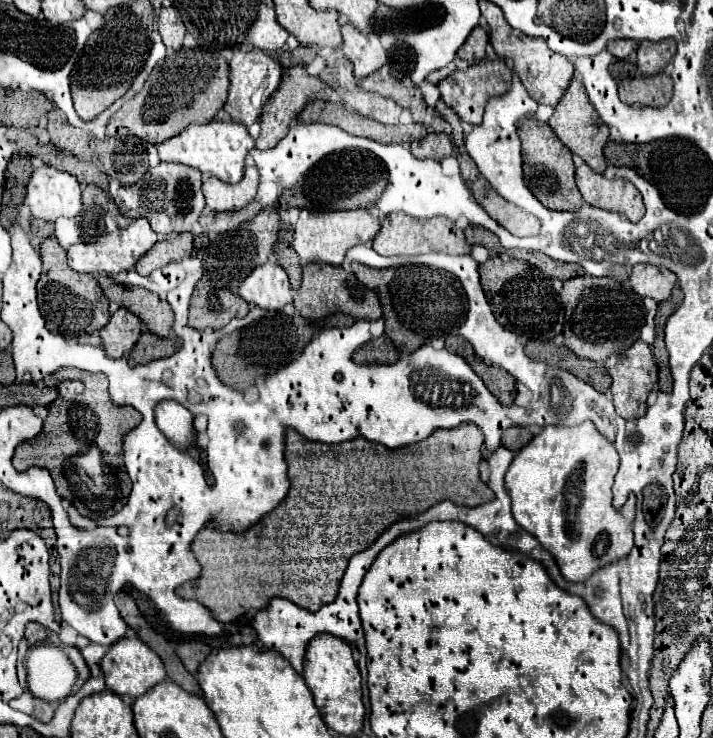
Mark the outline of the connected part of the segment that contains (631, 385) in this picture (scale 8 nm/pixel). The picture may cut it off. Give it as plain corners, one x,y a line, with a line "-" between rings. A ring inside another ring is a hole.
636,340
626,352
610,354
610,358
606,362
606,368
608,368
608,374
612,378
610,390
612,390
612,396
614,396
616,412
622,418
626,418
626,420
634,420
634,418
644,416
644,412
646,412
646,398
648,398
650,390
654,388
654,384
658,382
658,366
654,362
652,348
646,342

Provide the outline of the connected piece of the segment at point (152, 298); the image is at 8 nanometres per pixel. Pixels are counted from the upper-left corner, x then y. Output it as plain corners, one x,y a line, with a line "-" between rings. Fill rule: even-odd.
98,274
98,282
110,302
130,308
130,312
136,314
152,334
162,338
170,334
174,314
166,300
160,300
156,294
138,286
120,286
108,274

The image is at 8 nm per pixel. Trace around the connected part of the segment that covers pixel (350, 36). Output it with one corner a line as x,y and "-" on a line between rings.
350,24
342,26
342,52
354,64
358,80
376,72
388,60
376,34
362,34

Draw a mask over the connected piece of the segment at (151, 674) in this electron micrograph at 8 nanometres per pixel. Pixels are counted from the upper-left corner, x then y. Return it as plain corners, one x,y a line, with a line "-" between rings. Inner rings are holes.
124,636
120,638
118,642
114,642
106,656
102,658
100,662
100,668
104,672
104,678
106,678
106,686
108,690
120,694
120,696
132,696
132,698
138,698
142,696
148,688
156,686
158,682
162,682
166,678
166,670
164,670
164,664
160,660
160,656
148,648
140,638
136,636

